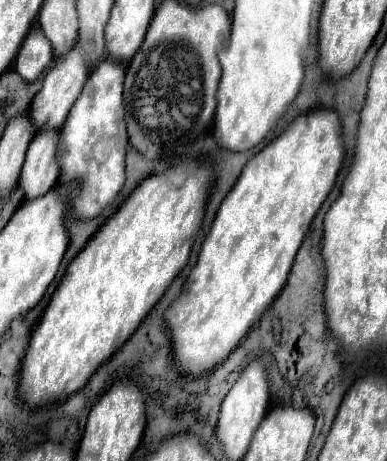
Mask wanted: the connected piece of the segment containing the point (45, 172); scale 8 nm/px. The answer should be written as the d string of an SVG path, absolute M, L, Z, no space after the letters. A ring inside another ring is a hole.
M40 130L28 146L24 168L20 174L20 188L26 200L34 200L56 186L60 176L60 162L56 154L58 130Z

